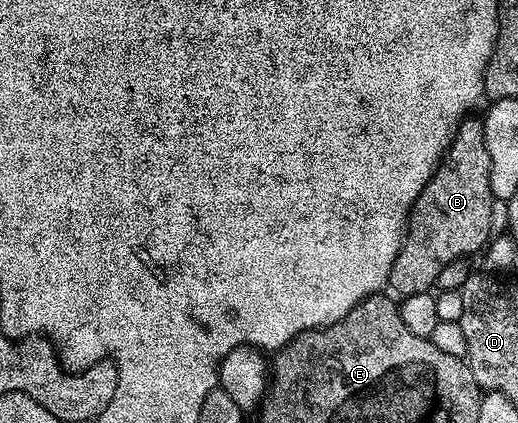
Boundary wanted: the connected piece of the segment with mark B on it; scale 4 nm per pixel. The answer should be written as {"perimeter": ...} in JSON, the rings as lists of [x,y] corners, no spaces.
{"perimeter":[[[464,118],[451,139],[446,154],[435,173],[425,182],[421,194],[407,216],[403,245],[393,258],[389,288],[400,297],[421,294],[435,288],[435,279],[445,266],[462,261],[463,256],[482,253],[492,239],[491,219],[495,216],[497,201],[489,186],[489,146],[482,119]]]}

